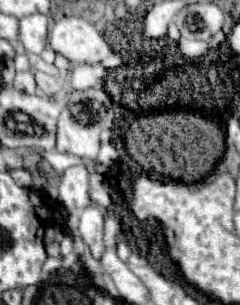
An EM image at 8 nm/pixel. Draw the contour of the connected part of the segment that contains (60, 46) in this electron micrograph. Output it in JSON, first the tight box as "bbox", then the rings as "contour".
{"bbox":[49,17,111,63],"contour":[[[63,17],[61,21],[57,21],[51,31],[49,31],[49,45],[55,53],[65,55],[69,61],[73,63],[99,63],[101,59],[105,59],[111,53],[111,47],[105,43],[105,39],[101,37],[101,33],[83,17]]]}

